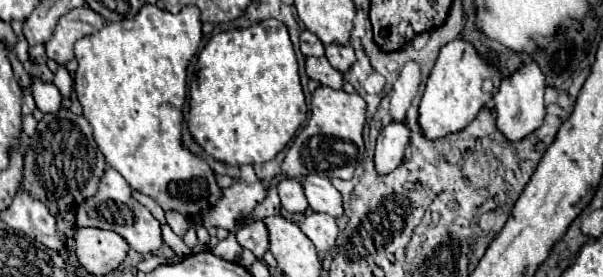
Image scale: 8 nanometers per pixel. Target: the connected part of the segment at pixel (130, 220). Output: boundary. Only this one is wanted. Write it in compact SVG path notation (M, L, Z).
M106 167L106 173L104 173L104 177L100 181L100 187L98 187L98 193L94 197L86 199L78 207L78 211L76 211L76 227L98 227L98 229L116 231L140 255L154 253L154 251L158 251L162 247L162 229L160 229L160 223L152 217L152 213L144 205L140 205L132 197L130 185L112 167Z

